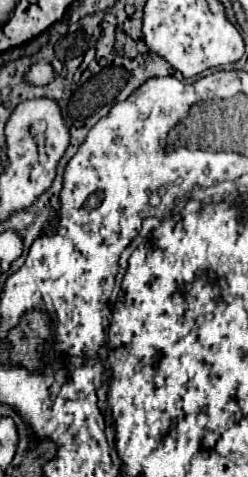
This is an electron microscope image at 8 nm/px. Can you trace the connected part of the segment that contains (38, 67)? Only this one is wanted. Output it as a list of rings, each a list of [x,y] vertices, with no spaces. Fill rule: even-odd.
[[[37,61],[29,67],[29,71],[23,77],[29,85],[47,85],[55,79],[55,69],[47,61]]]

